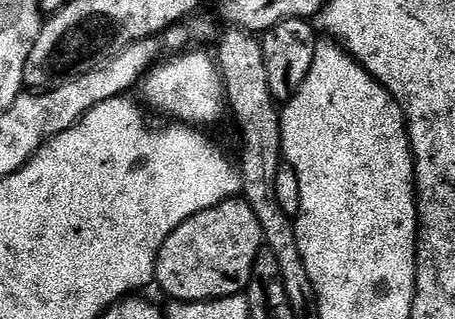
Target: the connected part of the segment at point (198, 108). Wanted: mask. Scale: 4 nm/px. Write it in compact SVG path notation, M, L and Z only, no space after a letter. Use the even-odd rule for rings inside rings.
M182 51L153 66L139 86L145 96L144 104L157 113L166 113L169 119L194 127L209 127L221 116L226 116L227 102L225 85L221 82L221 71L216 60L205 53Z

